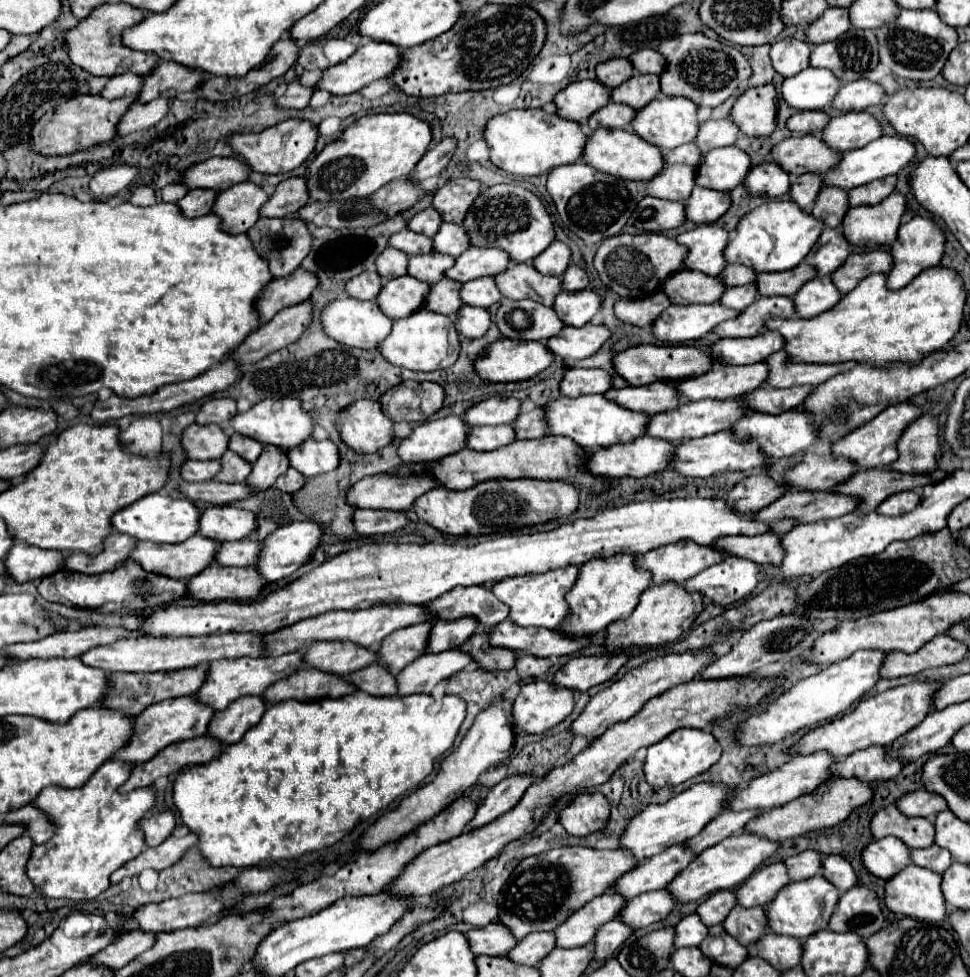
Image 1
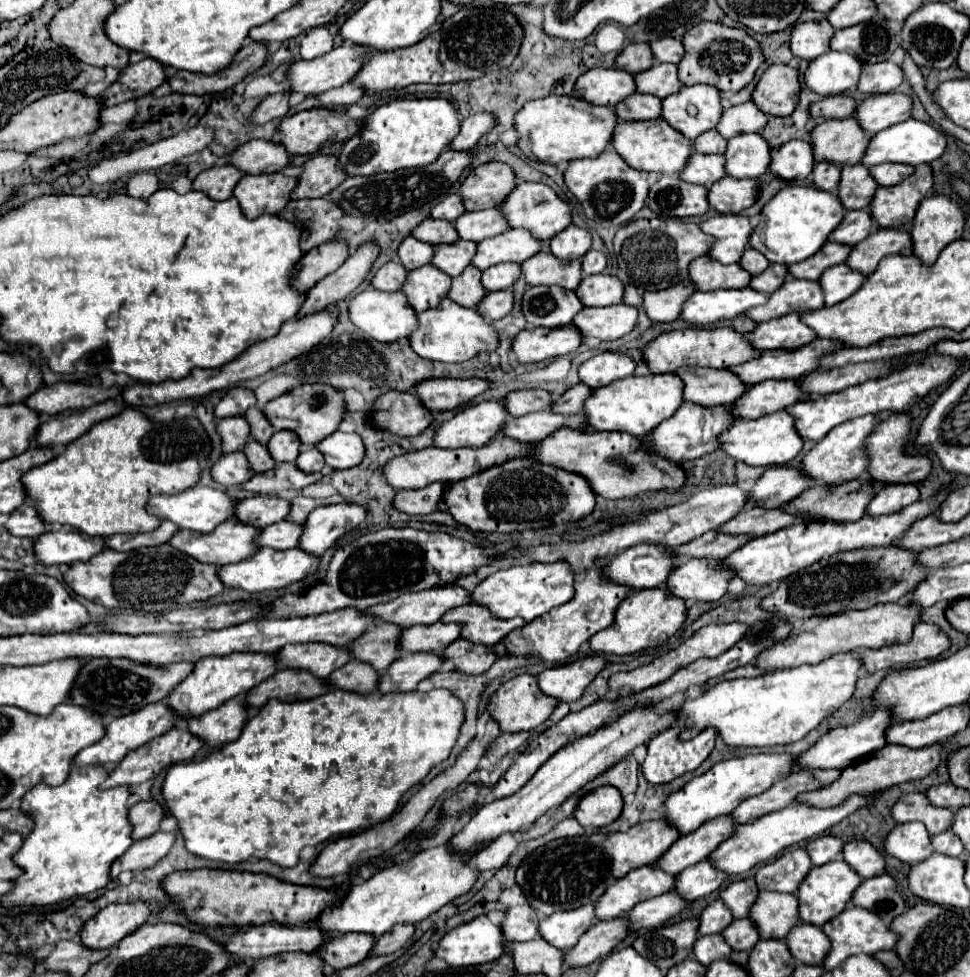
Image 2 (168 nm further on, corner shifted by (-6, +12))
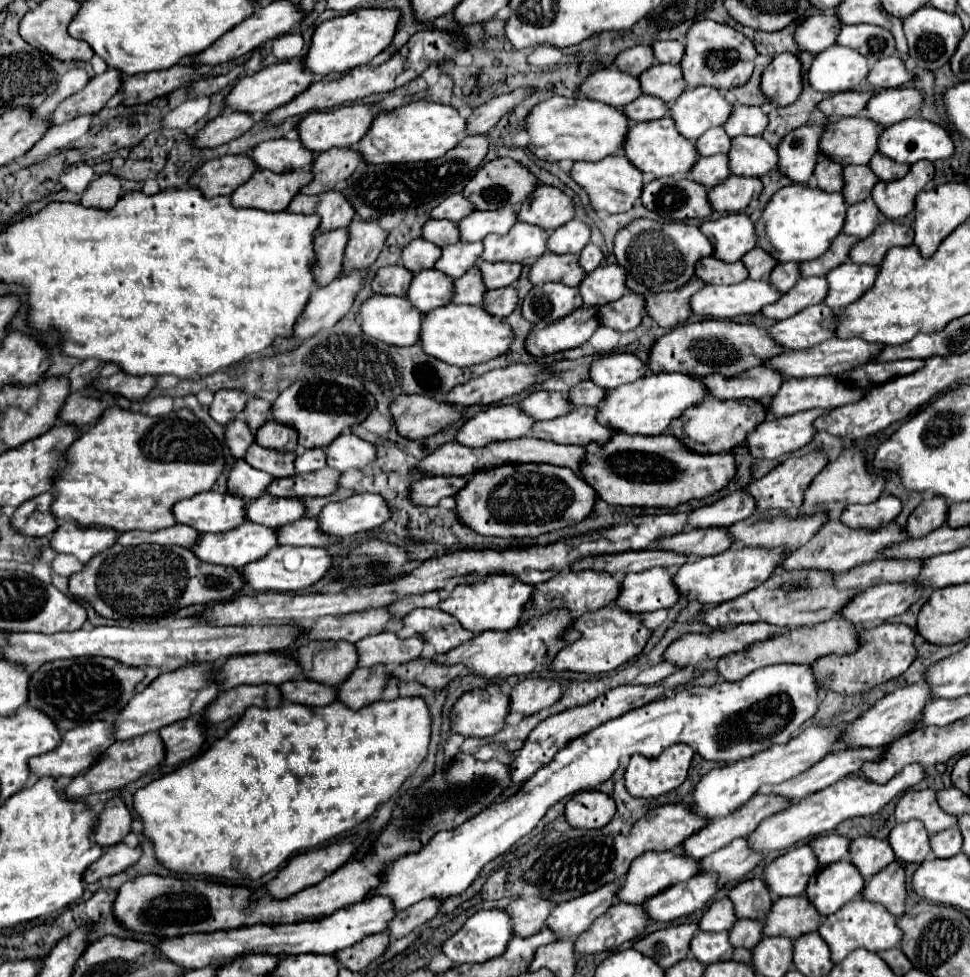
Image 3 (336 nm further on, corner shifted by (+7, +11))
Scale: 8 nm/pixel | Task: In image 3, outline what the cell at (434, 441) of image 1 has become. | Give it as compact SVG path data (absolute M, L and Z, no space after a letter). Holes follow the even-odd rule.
M492 404L466 420L464 426L458 428L454 440L470 448L480 448L496 440L522 438L530 432L532 422L536 420L522 414L516 406Z

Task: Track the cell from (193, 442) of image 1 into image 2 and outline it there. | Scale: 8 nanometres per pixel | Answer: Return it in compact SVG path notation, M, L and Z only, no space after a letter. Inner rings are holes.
M229 417L229 419L221 419L217 425L217 431L223 439L223 451L225 453L233 453L233 451L241 451L243 445L251 439L249 435L249 425L243 417Z

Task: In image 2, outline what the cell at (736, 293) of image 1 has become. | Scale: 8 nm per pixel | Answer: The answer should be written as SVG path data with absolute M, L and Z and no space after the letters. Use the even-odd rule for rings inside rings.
M771 263L767 271L763 271L761 275L755 275L751 279L751 287L755 291L761 291L765 295L771 295L775 289L779 289L783 285L783 281L789 277L789 267L787 265L779 265L779 263Z

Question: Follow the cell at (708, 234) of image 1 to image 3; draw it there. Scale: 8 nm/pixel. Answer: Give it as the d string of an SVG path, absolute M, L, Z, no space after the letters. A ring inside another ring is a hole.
M730 214L718 220L706 220L702 222L700 232L710 238L714 258L722 262L736 262L756 246L754 224L746 214ZM716 248L722 248L722 252L716 252Z

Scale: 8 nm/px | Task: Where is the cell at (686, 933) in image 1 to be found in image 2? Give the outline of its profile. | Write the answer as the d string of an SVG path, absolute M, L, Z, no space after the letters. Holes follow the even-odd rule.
M717 899L715 903L707 905L707 909L701 915L701 927L699 927L699 935L711 935L711 933L721 933L729 923L733 921L733 913L731 909L727 909L727 905Z

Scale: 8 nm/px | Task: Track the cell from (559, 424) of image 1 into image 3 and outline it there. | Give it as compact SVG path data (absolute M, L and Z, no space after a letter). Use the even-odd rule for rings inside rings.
M646 374L638 378L636 382L630 382L626 386L618 386L610 392L606 392L604 400L598 404L598 424L608 426L612 430L620 430L626 434L644 434L644 436L656 436L666 432L668 424L682 414L688 406L698 404L706 396L704 386L686 374Z

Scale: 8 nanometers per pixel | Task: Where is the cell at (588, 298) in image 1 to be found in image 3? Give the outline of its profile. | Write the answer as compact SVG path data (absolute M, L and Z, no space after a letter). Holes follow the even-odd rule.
M606 264L586 274L578 286L584 306L602 306L618 300L626 292L624 270L618 264Z

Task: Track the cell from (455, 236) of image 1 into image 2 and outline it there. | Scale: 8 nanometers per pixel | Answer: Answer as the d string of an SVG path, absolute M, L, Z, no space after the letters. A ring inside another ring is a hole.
M485 209L485 211L473 211L473 213L465 213L455 221L455 229L459 233L461 239L469 239L469 237L477 237L477 239L469 239L479 243L483 239L495 237L503 231L507 231L507 219L503 219L503 213L499 209Z

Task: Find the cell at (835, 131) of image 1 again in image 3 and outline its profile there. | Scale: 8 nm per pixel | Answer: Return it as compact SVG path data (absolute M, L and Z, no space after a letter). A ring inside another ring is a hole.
M890 88L876 92L862 112L866 118L886 128L900 120L916 116L922 102L922 94L914 88Z

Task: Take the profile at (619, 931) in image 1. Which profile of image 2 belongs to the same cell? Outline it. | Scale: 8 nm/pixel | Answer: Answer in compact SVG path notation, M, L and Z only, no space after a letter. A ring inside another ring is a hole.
M669 891L669 893L663 893L659 897L653 897L653 899L647 899L647 901L635 905L629 913L625 913L625 917L629 919L633 931L653 929L653 927L661 927L669 919L679 917L689 905L691 905L691 901L687 903L687 901L683 901L683 897Z

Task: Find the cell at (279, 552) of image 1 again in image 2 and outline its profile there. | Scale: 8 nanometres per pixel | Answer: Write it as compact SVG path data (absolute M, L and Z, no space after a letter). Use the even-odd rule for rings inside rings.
M337 503L327 507L317 507L311 511L305 523L305 533L301 537L301 549L307 553L323 555L335 541L353 531L367 517L367 509L355 503Z

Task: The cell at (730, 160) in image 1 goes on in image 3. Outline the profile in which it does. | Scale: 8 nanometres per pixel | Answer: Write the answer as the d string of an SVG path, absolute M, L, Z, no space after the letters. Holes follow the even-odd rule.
M736 136L728 152L734 176L762 176L778 162L776 150L762 136Z

